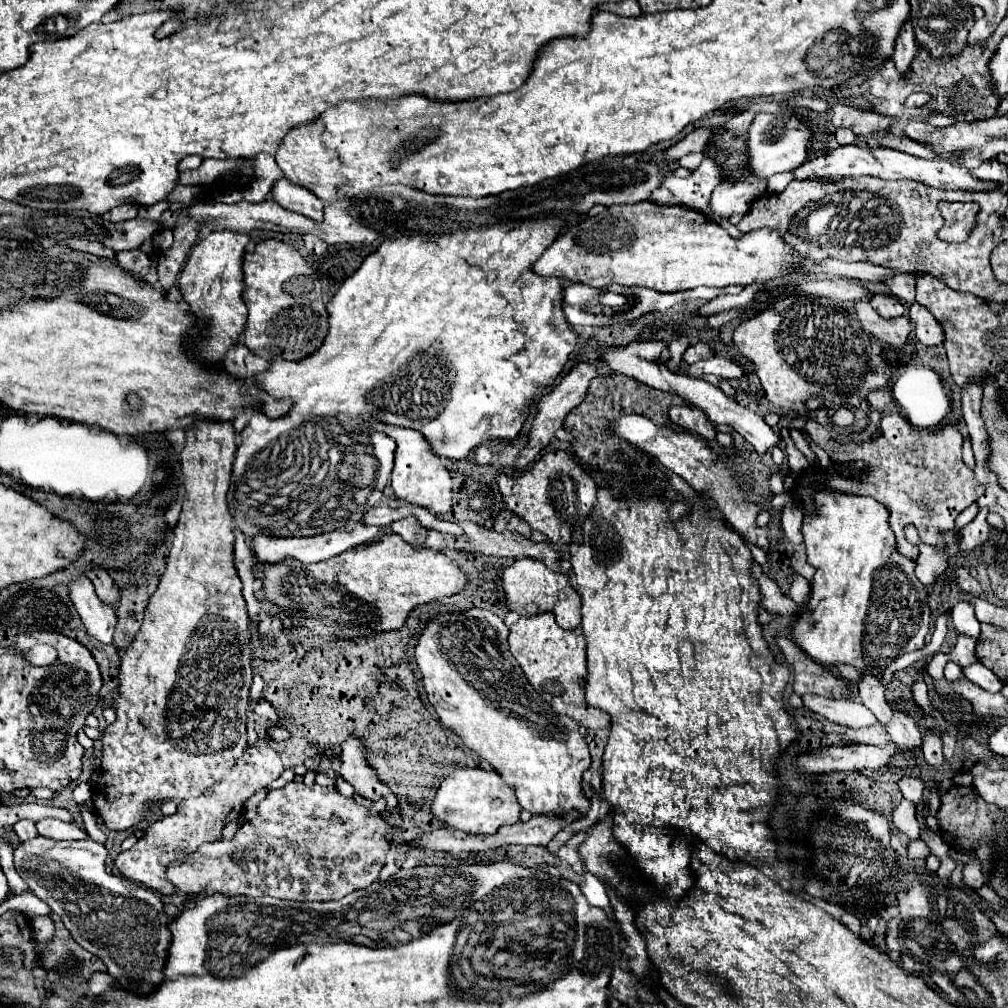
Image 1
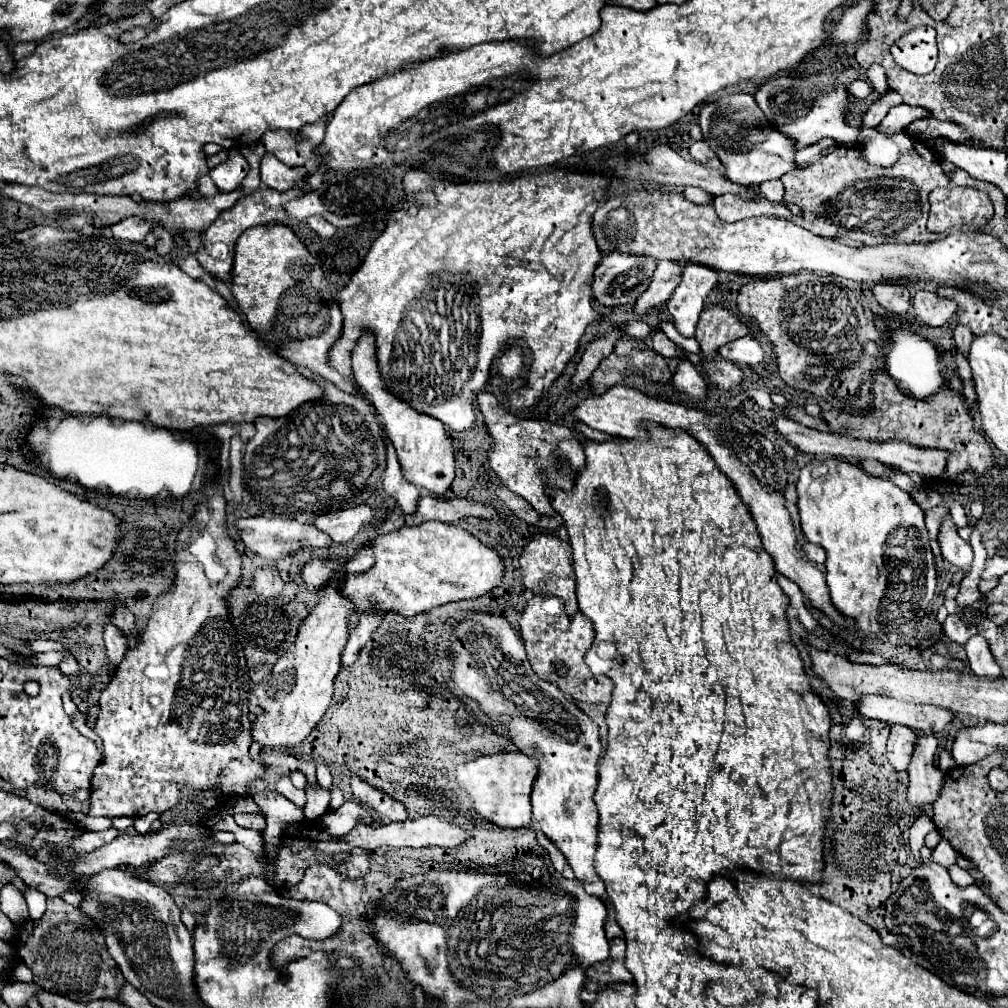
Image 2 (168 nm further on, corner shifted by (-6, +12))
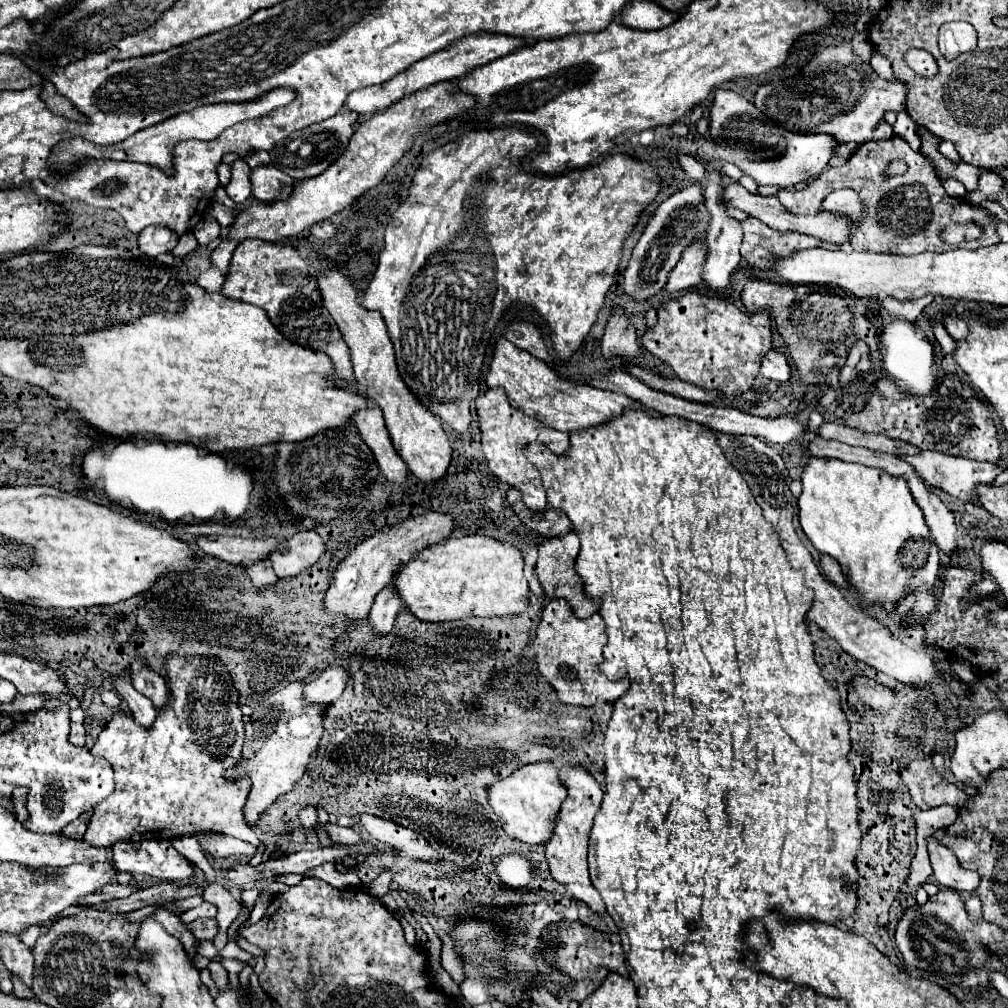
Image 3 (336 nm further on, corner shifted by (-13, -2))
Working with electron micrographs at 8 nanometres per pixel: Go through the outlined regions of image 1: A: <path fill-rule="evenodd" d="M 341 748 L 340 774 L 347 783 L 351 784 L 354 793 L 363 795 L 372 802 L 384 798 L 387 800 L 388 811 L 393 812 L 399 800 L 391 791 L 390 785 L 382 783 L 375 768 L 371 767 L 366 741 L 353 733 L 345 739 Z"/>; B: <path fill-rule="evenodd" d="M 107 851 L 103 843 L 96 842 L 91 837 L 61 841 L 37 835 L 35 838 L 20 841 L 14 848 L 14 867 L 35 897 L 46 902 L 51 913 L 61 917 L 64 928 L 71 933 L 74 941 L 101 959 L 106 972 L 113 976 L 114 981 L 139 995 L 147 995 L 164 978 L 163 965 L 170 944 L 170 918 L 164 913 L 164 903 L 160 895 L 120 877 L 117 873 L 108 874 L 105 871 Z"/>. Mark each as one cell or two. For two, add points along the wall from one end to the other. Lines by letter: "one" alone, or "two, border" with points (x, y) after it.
A: one
B: one

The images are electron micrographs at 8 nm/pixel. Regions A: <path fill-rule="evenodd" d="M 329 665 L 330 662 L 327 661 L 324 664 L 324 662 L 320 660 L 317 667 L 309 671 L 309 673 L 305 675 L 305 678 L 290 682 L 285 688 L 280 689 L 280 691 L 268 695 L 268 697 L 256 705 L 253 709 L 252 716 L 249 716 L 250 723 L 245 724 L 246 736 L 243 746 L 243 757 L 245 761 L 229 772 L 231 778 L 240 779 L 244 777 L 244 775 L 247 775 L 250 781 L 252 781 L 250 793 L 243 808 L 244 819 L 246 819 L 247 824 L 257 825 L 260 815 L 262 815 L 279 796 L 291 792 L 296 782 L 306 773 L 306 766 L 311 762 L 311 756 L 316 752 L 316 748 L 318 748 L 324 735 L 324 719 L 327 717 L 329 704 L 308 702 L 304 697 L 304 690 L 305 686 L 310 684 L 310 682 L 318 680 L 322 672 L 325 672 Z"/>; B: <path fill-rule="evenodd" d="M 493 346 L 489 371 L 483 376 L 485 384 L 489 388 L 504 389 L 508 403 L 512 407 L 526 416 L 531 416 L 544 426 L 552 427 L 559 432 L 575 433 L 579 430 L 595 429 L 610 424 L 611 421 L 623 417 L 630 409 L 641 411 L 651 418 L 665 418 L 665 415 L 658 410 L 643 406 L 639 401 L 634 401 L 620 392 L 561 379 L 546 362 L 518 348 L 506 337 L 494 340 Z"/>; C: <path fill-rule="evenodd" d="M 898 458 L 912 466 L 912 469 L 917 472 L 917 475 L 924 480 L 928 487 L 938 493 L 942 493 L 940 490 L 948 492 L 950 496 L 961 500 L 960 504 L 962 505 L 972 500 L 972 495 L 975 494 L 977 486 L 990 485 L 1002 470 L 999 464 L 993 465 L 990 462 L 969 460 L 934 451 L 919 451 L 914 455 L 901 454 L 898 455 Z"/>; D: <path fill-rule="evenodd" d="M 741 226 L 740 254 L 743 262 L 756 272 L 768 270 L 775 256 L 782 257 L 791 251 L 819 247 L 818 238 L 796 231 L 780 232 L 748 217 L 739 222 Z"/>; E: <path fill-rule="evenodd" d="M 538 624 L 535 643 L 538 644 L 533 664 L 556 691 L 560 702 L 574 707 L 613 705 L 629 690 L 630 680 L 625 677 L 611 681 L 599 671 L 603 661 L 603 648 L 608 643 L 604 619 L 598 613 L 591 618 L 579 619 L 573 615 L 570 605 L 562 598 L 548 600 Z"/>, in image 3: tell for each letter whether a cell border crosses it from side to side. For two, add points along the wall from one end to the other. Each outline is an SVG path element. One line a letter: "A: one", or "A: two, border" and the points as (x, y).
A: one
B: one
C: one
D: one
E: one

